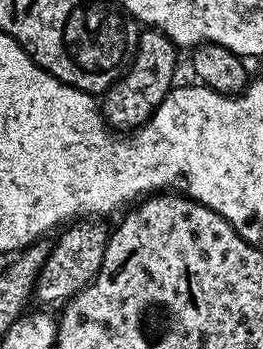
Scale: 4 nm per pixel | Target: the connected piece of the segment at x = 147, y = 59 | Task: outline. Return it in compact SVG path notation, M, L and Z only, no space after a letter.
M146 29L138 36L136 53L130 68L101 96L102 115L111 128L118 133L138 130L150 119L150 115L164 101L164 97L175 86L174 70L178 67L179 48L167 35Z

